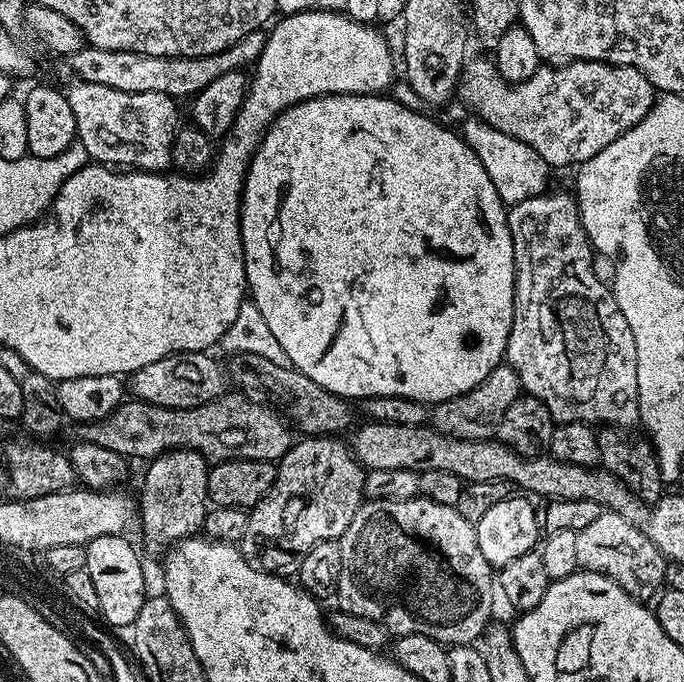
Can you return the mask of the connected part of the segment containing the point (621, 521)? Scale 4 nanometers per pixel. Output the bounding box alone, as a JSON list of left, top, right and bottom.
[576,510,665,602]

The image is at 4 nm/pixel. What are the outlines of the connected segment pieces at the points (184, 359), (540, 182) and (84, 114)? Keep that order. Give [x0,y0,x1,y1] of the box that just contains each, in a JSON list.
[[130,351,226,408],[462,118,549,206],[66,78,181,172]]

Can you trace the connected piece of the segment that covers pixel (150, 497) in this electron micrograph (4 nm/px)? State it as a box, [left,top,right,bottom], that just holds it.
[138,448,210,551]

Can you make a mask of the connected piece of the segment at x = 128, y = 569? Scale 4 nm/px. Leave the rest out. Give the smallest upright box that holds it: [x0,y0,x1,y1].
[84,535,146,629]

